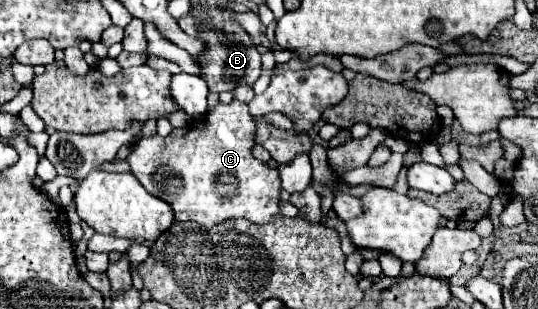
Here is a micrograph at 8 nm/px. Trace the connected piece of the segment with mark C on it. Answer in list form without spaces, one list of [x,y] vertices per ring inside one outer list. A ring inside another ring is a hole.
[[[218,103],[208,109],[204,115],[204,123],[188,125],[174,129],[168,137],[152,135],[142,137],[132,147],[132,153],[126,157],[132,173],[144,185],[144,189],[160,199],[164,199],[172,209],[176,221],[194,221],[204,227],[214,227],[232,217],[244,217],[252,223],[268,223],[272,221],[280,209],[280,177],[276,169],[270,169],[266,163],[258,161],[252,155],[254,147],[254,121],[246,103]]]

